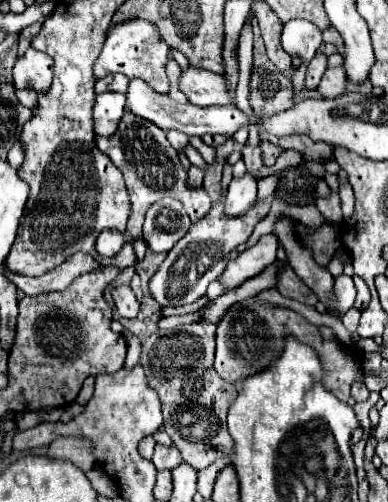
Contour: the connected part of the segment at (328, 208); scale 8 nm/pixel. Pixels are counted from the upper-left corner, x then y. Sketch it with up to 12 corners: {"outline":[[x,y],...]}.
{"outline":[[325,174],[329,198],[317,200],[317,208],[331,222],[341,222],[337,176]]}

